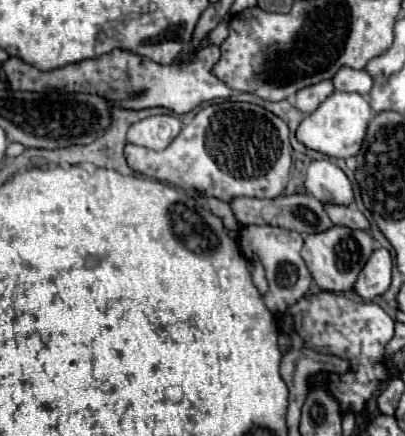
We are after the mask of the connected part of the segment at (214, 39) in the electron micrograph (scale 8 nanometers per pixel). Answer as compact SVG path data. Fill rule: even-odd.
M222 21L222 23L208 35L208 41L210 41L212 45L220 45L226 37L228 37L228 25Z

